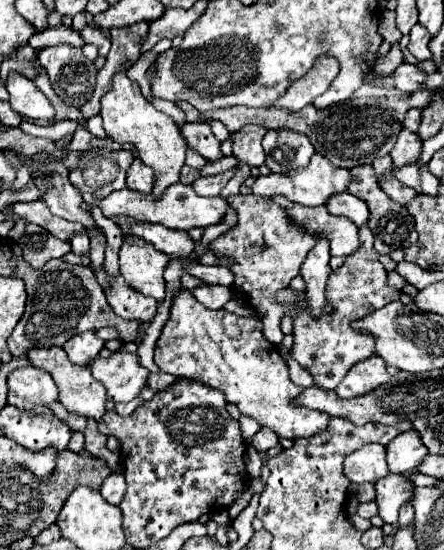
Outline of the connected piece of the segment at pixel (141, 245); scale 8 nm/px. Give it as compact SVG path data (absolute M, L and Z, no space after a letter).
M126 236L120 250L120 274L144 296L164 298L164 268L172 258L138 236Z

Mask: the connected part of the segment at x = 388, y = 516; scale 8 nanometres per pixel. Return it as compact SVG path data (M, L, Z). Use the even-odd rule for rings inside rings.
M388 474L384 480L376 482L376 492L380 518L388 524L396 524L400 506L414 496L414 484L406 474Z

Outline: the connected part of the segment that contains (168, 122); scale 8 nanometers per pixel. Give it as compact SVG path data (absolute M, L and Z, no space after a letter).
M124 72L114 74L112 78L112 90L102 98L102 110L100 116L104 118L104 130L106 134L116 140L116 142L130 142L136 146L140 160L154 168L154 188L152 194L156 198L160 198L164 194L164 190L172 184L176 184L180 180L180 170L184 166L184 158L186 158L186 140L182 138L176 122L166 116L164 112L158 112L140 92L140 86L132 80L128 80L128 76Z

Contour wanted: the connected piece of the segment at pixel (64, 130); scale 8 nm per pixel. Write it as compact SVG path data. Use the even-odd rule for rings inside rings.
M58 120L50 126L36 126L36 124L30 124L30 122L22 122L20 128L30 134L30 136L40 136L40 138L50 138L52 142L58 142L58 140L64 140L68 136L72 136L78 128L78 124L74 120Z

